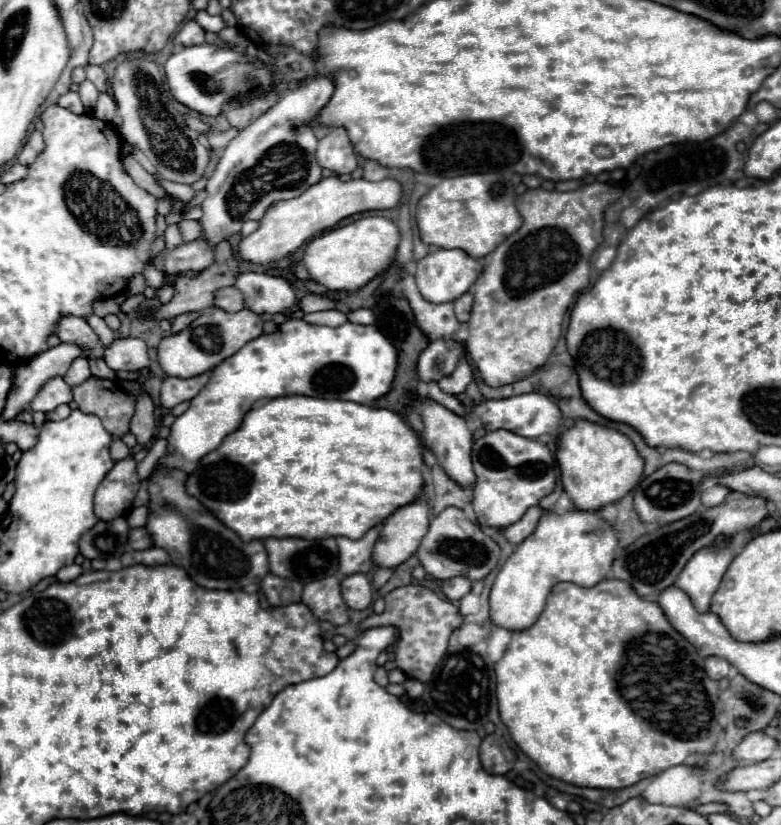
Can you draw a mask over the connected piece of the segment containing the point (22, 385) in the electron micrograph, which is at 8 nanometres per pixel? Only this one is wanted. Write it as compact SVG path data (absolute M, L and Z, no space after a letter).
M63 342L17 366L11 394L7 394L7 406L3 408L3 420L15 420L17 414L29 410L43 384L55 376L65 376L71 362L79 356L83 356L79 346Z

